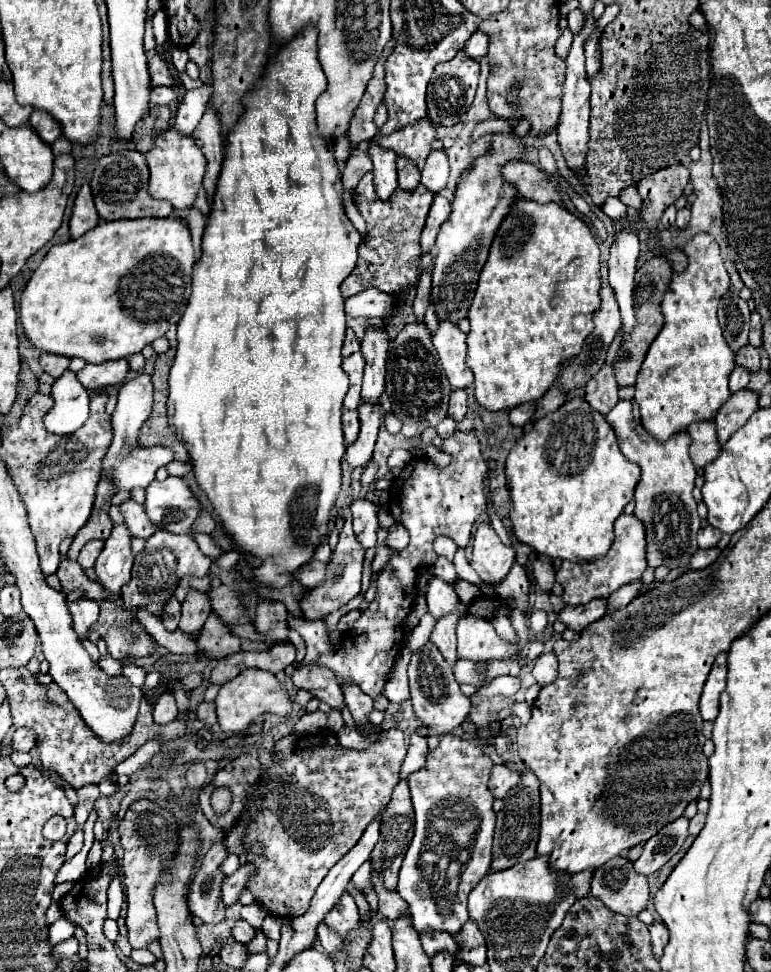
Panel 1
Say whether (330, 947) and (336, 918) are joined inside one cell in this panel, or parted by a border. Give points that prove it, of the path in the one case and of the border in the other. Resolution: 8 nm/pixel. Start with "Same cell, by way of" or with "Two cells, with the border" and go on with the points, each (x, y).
Two cells, with the border (324, 921), (326, 923), (327, 929), (330, 929), (331, 931), (333, 931), (333, 933), (336, 933), (338, 936), (340, 936), (340, 938), (343, 941)

